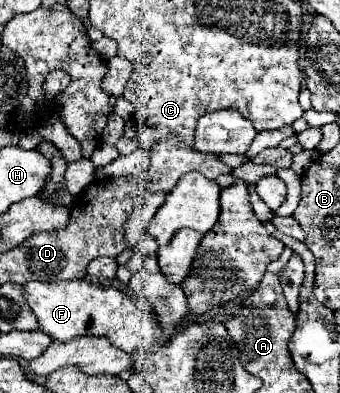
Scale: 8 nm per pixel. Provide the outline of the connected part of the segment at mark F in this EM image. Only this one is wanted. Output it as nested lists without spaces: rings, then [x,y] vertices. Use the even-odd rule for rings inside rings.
[[[88,280],[72,282],[28,282],[24,284],[24,298],[38,320],[38,330],[56,340],[72,340],[78,336],[104,336],[116,348],[134,354],[138,350],[152,350],[160,338],[156,314],[150,308],[138,306],[136,300],[110,286],[96,286]]]

